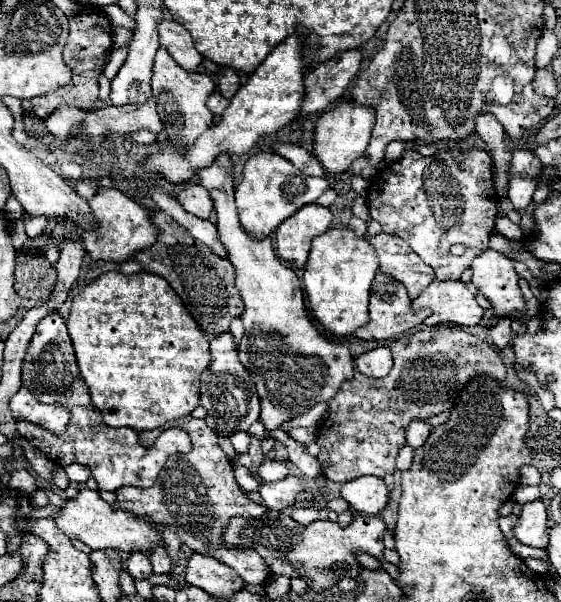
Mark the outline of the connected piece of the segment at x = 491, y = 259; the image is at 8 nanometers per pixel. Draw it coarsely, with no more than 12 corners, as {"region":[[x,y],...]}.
{"region":[[486,249],[474,259],[474,287],[500,319],[526,313],[508,257]]}

